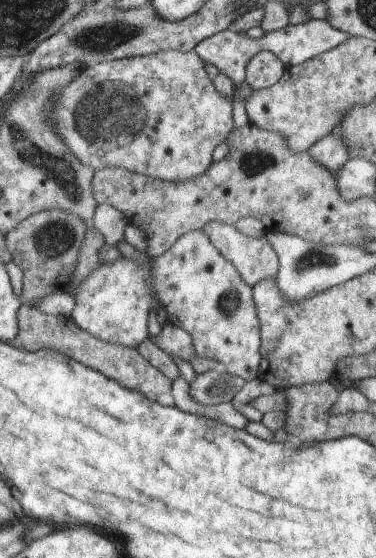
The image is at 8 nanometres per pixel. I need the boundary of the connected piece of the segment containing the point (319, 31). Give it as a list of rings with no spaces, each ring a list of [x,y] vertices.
[[[307,19],[305,23],[299,23],[299,25],[287,25],[287,27],[283,27],[283,29],[279,29],[279,31],[271,31],[271,33],[265,33],[263,37],[259,37],[259,39],[251,39],[251,37],[247,37],[245,33],[235,33],[235,31],[231,31],[229,27],[225,29],[225,31],[221,31],[221,33],[215,33],[213,37],[209,37],[209,39],[205,39],[205,41],[201,41],[193,51],[197,53],[197,57],[207,65],[207,63],[211,63],[217,71],[219,71],[219,75],[225,75],[225,77],[229,77],[231,81],[233,81],[233,85],[235,85],[235,97],[231,97],[231,119],[233,119],[233,127],[241,127],[241,125],[247,125],[247,113],[245,113],[245,99],[241,99],[241,85],[245,83],[245,65],[247,65],[247,61],[253,57],[253,55],[257,55],[257,53],[261,53],[261,51],[265,51],[265,53],[271,53],[271,55],[275,55],[283,65],[285,65],[285,69],[287,67],[295,67],[295,65],[301,65],[303,61],[307,61],[307,59],[311,59],[311,57],[315,57],[315,55],[319,55],[319,53],[325,53],[325,51],[329,51],[329,49],[333,49],[333,47],[337,47],[337,45],[341,45],[341,43],[345,43],[349,39],[349,35],[347,33],[341,33],[341,31],[337,31],[335,27],[331,27],[327,21],[315,21],[315,19]]]

